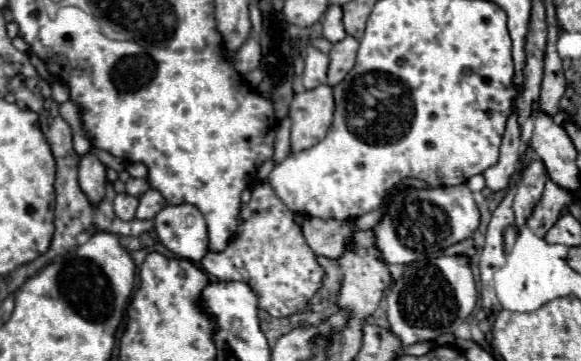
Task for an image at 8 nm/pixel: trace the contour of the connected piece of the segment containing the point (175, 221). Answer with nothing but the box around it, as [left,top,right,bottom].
[155,205,209,263]

